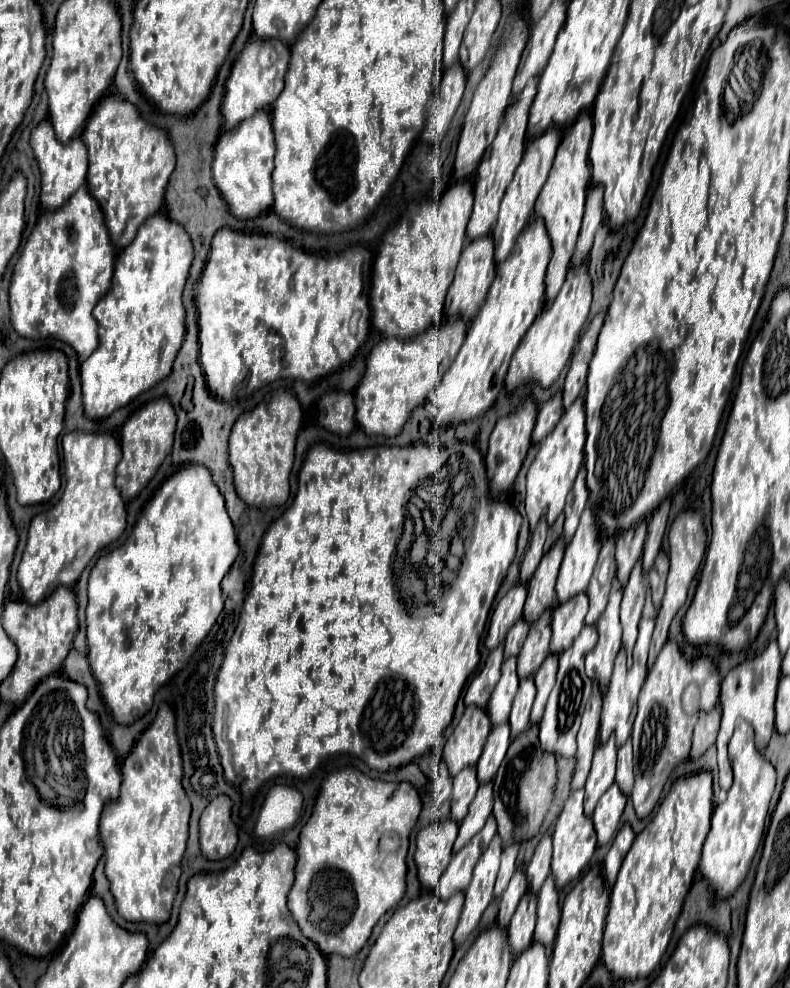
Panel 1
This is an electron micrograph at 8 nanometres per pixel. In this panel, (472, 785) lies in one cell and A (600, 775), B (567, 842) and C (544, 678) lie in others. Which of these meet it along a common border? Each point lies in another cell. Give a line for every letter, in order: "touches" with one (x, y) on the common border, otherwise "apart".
A: apart
B: apart
C: apart

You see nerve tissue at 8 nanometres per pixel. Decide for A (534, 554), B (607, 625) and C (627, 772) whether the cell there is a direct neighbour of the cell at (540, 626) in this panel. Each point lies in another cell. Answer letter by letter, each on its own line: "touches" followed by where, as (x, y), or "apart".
A: apart
B: apart
C: apart

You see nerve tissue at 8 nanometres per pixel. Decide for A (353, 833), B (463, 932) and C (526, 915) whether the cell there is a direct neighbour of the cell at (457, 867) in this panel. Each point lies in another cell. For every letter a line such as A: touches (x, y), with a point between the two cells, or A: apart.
A: apart
B: touches (477, 862)
C: apart

